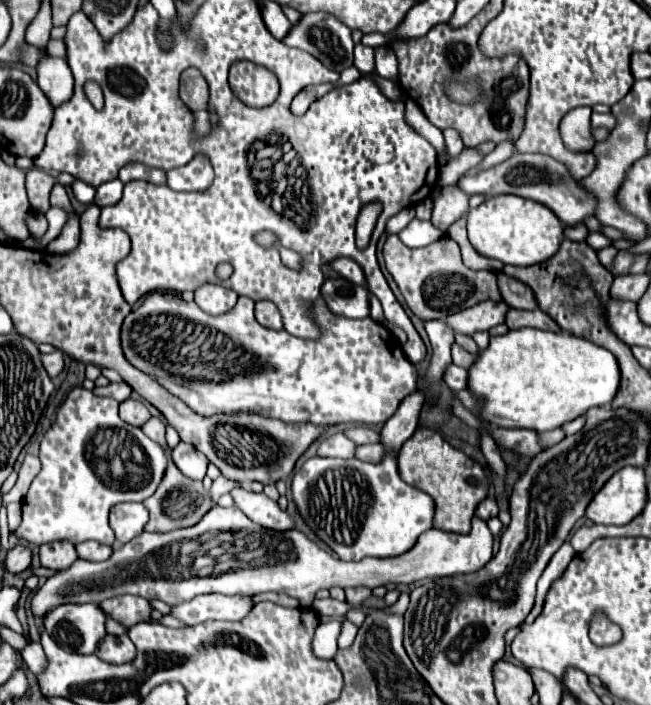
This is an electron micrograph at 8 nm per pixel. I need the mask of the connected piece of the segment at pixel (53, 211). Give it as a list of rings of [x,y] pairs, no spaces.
[[[50,208],[48,212],[46,212],[46,220],[48,220],[48,232],[40,238],[42,240],[42,244],[48,244],[48,242],[52,242],[58,234],[60,234],[60,230],[62,230],[62,226],[66,224],[66,212],[62,210],[62,208]]]

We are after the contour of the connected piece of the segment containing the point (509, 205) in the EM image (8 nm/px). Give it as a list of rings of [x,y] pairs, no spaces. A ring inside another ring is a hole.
[[[510,194],[492,196],[478,208],[468,210],[466,222],[468,222],[470,244],[482,256],[496,258],[512,266],[532,266],[542,260],[548,260],[550,256],[554,256],[554,252],[558,252],[558,244],[564,238],[562,234],[564,226],[558,220],[558,216],[550,212],[550,208],[534,200]]]

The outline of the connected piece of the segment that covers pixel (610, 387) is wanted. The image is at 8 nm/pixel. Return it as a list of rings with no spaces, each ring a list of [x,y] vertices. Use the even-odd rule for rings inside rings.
[[[510,330],[504,336],[492,336],[486,350],[478,352],[472,366],[468,368],[468,384],[474,396],[484,400],[480,408],[480,418],[498,428],[528,428],[536,432],[554,430],[578,416],[582,416],[592,406],[610,404],[618,388],[618,362],[614,356],[584,338],[574,338],[566,332],[544,332],[544,330]]]

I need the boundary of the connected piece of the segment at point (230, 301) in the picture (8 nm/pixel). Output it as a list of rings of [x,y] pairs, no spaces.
[[[206,284],[206,286],[200,286],[196,290],[196,304],[212,314],[212,316],[220,316],[220,314],[226,314],[234,308],[236,300],[238,300],[238,294],[224,288],[224,286],[216,286],[216,284]]]

